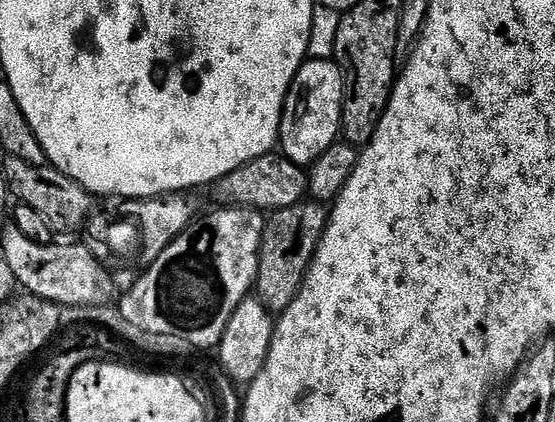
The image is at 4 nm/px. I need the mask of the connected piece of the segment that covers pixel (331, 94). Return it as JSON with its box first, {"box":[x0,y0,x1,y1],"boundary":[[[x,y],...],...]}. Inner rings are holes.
{"box":[278,58,343,167],"boundary":[[[329,58],[319,61],[318,71],[301,69],[293,75],[278,132],[281,154],[290,162],[303,167],[311,166],[337,142],[341,134],[343,91],[342,73]]]}

